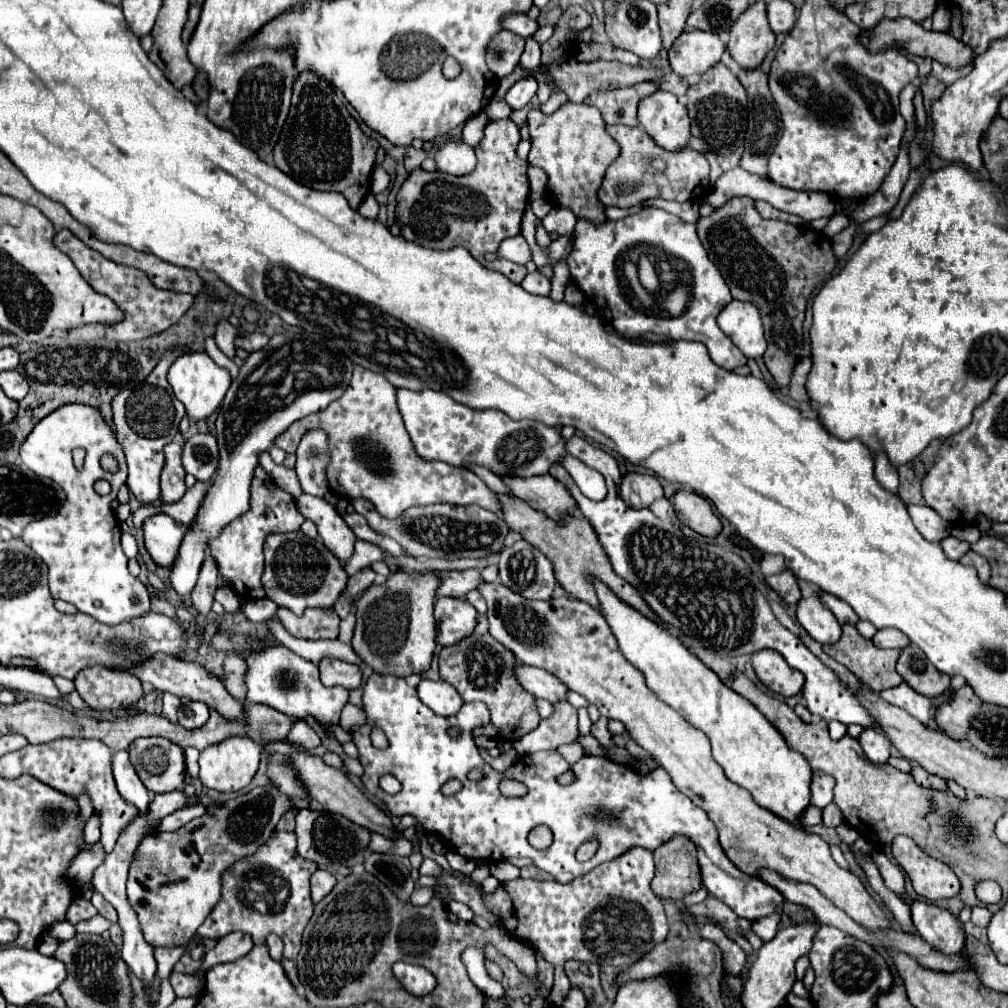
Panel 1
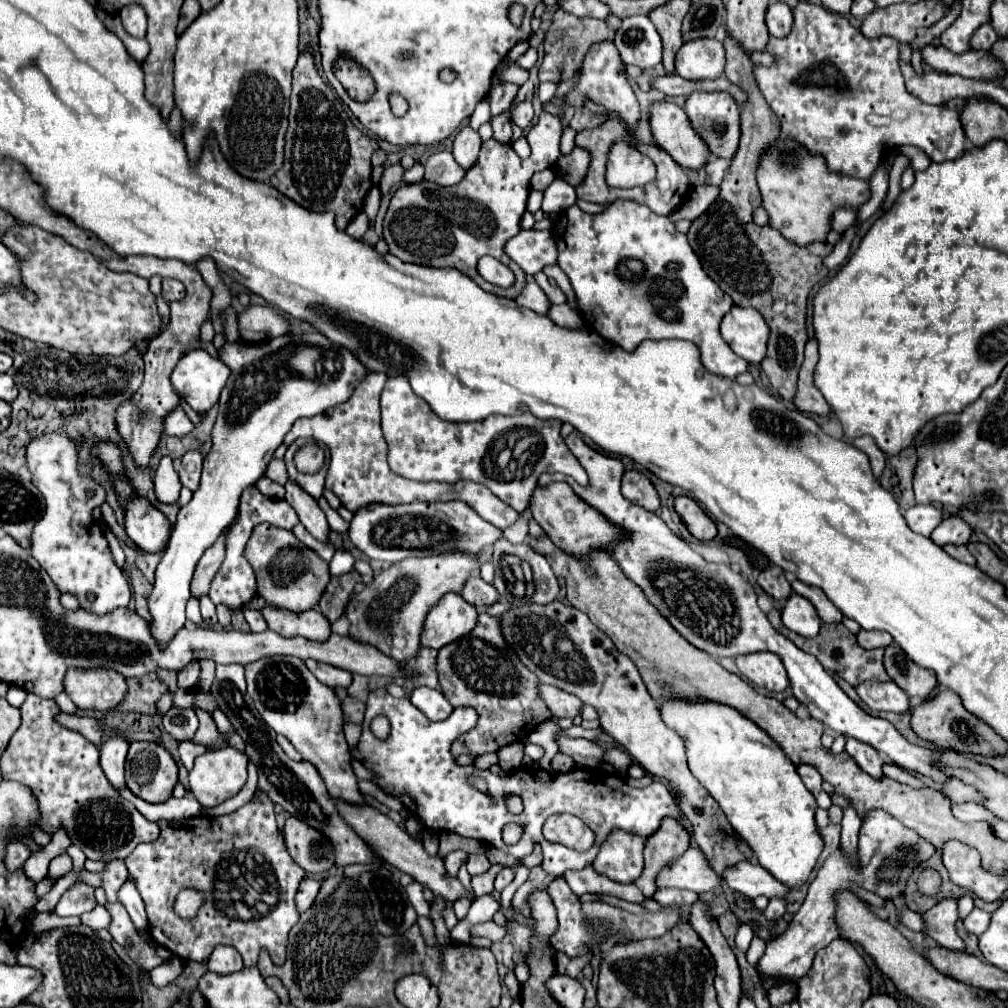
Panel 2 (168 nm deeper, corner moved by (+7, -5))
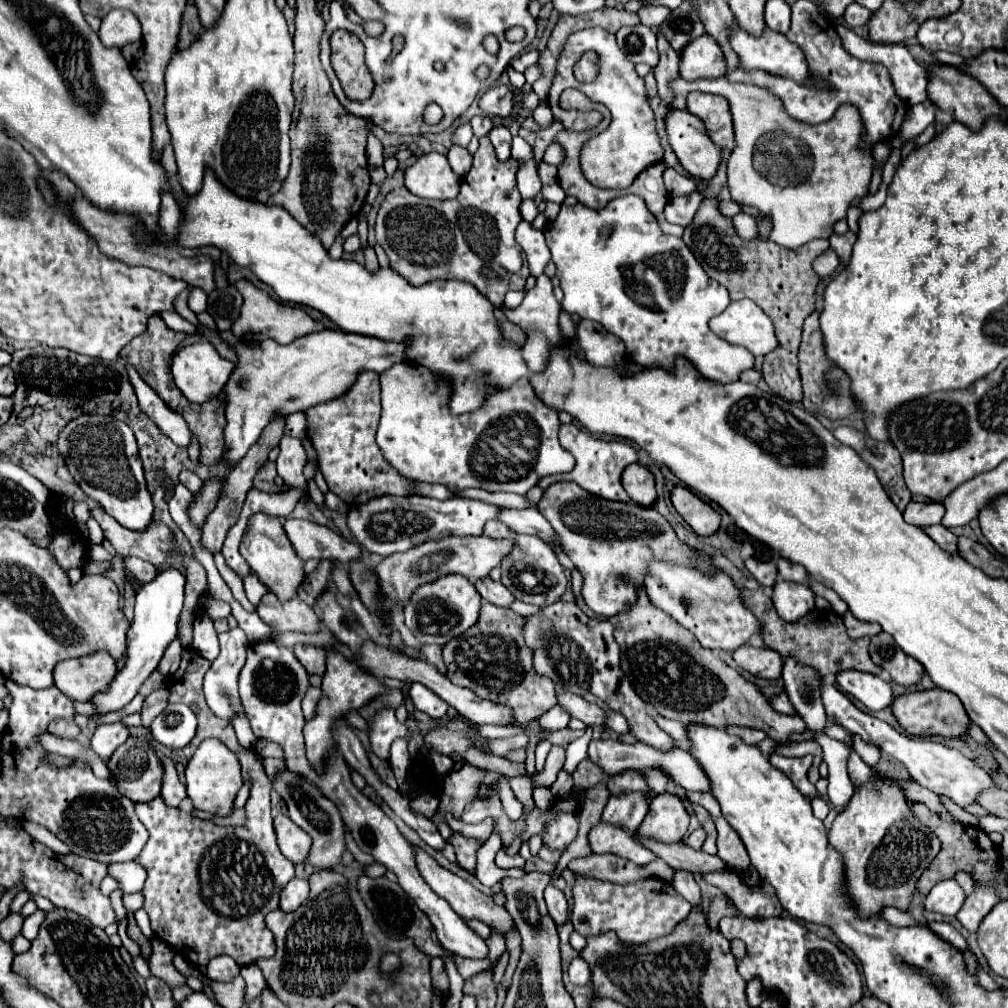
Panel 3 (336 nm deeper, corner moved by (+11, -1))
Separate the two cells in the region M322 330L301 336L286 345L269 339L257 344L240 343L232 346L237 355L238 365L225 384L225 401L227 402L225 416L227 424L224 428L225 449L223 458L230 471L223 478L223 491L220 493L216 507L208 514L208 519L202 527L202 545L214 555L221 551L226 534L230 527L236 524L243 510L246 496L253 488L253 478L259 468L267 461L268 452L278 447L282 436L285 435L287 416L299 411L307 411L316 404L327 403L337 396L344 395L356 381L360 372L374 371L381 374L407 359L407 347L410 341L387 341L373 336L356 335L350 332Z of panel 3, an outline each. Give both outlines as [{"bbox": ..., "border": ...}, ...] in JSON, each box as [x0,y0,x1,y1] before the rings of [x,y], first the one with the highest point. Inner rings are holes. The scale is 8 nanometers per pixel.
[{"bbox":[223,329,408,467],"border":[[[336,329],[311,332],[286,345],[269,339],[257,344],[242,342],[232,346],[238,365],[223,389],[227,402],[227,424],[223,431],[226,466],[235,467],[244,459],[276,414],[287,417],[316,407],[316,404],[327,403],[344,395],[360,372],[374,371],[380,375],[393,364],[407,359],[408,340],[387,341],[373,336],[337,332]]]},{"bbox":[202,414,287,555],"border":[[[276,414],[271,423],[264,427],[263,433],[256,444],[252,445],[250,450],[244,455],[244,459],[240,460],[240,463],[236,463],[235,467],[231,467],[230,471],[223,478],[223,491],[220,493],[219,500],[217,500],[216,507],[212,510],[212,513],[208,514],[208,519],[202,527],[202,545],[214,555],[216,552],[221,551],[226,534],[230,527],[236,524],[243,510],[243,505],[246,501],[246,496],[250,489],[253,488],[253,478],[258,472],[259,468],[267,461],[268,452],[278,447],[282,436],[285,435],[287,417],[281,414]]]}]

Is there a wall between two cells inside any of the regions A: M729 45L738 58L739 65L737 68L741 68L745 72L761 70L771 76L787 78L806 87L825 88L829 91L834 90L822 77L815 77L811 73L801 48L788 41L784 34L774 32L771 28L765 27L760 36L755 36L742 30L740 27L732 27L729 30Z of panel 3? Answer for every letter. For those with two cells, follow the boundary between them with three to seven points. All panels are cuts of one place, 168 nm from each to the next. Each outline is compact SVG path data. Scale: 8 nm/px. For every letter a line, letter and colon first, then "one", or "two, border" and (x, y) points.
A: one

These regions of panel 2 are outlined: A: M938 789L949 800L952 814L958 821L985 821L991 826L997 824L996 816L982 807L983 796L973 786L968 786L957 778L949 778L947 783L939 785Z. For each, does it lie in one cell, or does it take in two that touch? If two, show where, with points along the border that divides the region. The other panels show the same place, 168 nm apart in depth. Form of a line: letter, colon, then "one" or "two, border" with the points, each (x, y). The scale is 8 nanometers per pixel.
A: two, border (980, 803), (968, 800), (952, 802), (950, 804)

